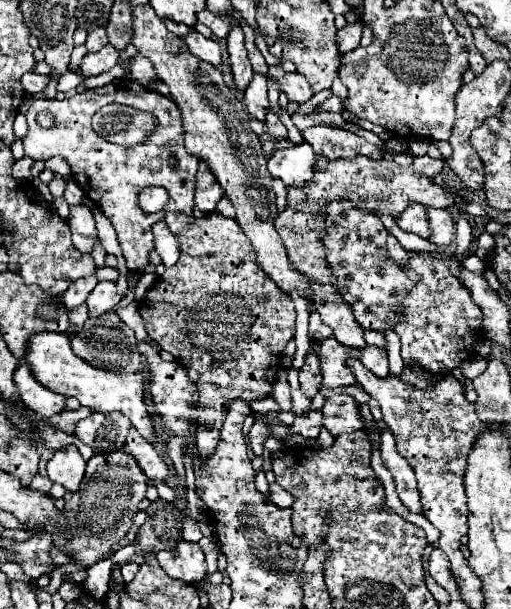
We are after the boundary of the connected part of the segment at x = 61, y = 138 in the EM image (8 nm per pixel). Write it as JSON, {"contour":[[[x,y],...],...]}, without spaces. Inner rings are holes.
{"contour":[[[111,81],[101,89],[87,89],[85,93],[77,93],[63,101],[35,97],[27,111],[27,125],[29,131],[23,137],[25,155],[35,161],[47,161],[55,155],[63,157],[71,167],[73,179],[79,183],[85,195],[93,199],[97,207],[101,207],[103,215],[115,227],[127,267],[143,271],[149,263],[149,253],[154,250],[151,231],[153,223],[163,221],[165,213],[169,211],[189,213],[193,209],[195,173],[199,159],[189,155],[183,147],[183,129],[177,105],[169,97],[143,87],[137,81]],[[105,103],[125,103],[141,111],[151,111],[153,115],[157,115],[159,127],[155,133],[151,133],[151,137],[145,143],[135,147],[107,143],[105,139],[97,137],[97,133],[93,133],[91,129],[91,115],[97,111],[97,107],[103,107]],[[41,109],[53,115],[53,127],[41,127],[37,123],[37,111]],[[171,153],[175,153],[175,157],[179,159],[179,169],[171,169],[167,165],[167,157]],[[147,185],[163,185],[169,191],[171,201],[163,211],[145,213],[139,207],[139,191]]]}

